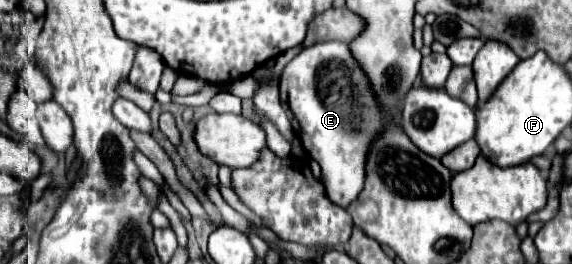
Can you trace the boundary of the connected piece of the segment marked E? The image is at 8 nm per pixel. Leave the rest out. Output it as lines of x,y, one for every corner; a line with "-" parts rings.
321,42
303,48
279,78
281,106
301,136
303,148
321,166
321,182
337,206
347,208
363,190
369,144
381,134
385,122
369,82
345,42

